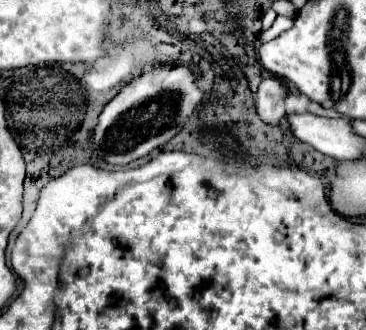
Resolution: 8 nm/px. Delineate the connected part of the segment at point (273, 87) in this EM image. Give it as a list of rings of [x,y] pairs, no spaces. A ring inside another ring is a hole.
[[[266,78],[256,92],[256,112],[266,124],[280,124],[286,116],[284,110],[286,88],[278,78]]]

